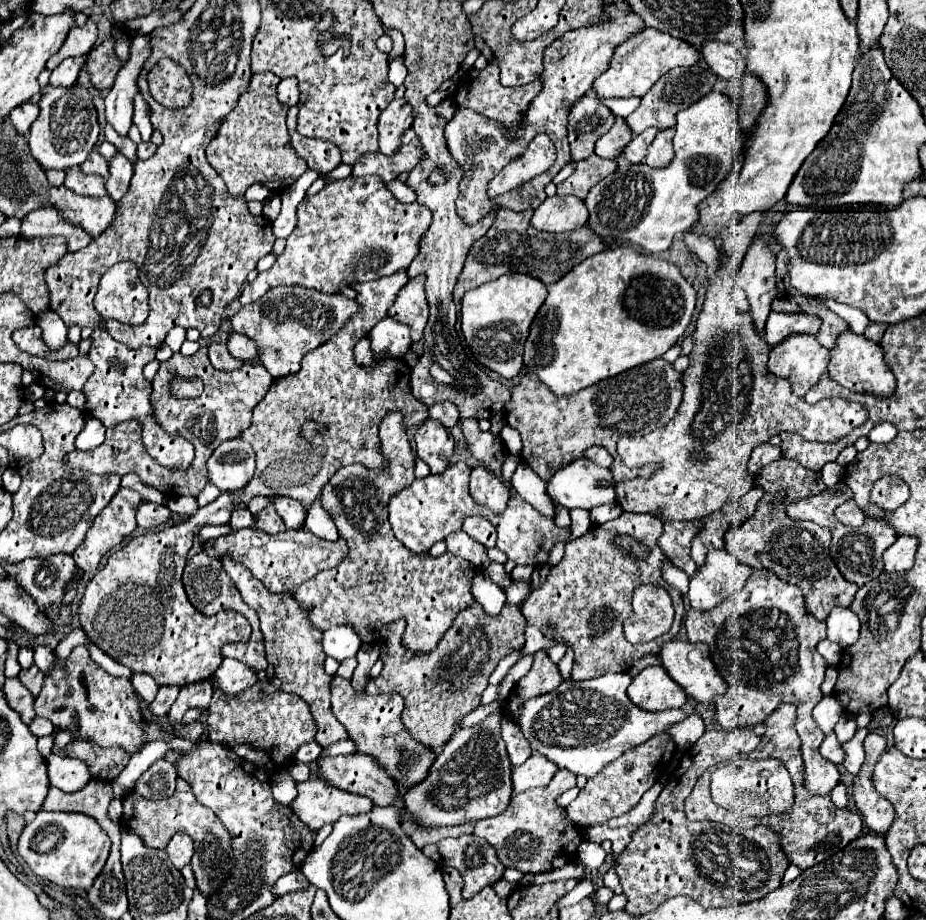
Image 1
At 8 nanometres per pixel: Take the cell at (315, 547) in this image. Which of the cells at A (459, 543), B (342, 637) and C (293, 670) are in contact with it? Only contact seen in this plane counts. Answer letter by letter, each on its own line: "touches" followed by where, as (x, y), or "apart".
A: apart
B: apart
C: touches (256, 577)

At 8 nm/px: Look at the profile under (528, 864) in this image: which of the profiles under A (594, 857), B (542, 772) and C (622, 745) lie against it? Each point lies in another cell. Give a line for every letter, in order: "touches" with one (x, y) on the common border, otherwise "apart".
A: touches (578, 848)
B: touches (537, 787)
C: touches (567, 769)

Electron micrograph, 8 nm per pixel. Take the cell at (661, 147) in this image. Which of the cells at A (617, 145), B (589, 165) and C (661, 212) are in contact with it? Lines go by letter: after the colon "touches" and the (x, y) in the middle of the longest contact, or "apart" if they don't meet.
A: apart
B: apart
C: touches (672, 158)

